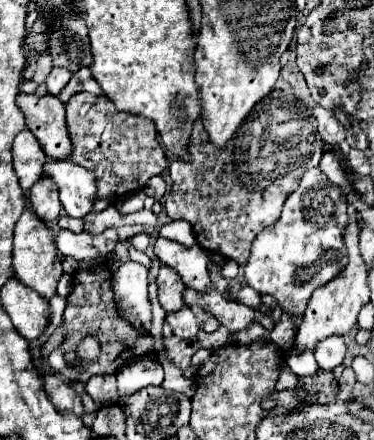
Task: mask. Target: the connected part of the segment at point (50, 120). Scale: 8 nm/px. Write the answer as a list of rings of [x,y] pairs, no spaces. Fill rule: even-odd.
[[[19,95],[17,105],[25,115],[27,127],[35,133],[43,151],[51,159],[63,161],[73,155],[73,143],[65,123],[65,105],[57,97]]]

